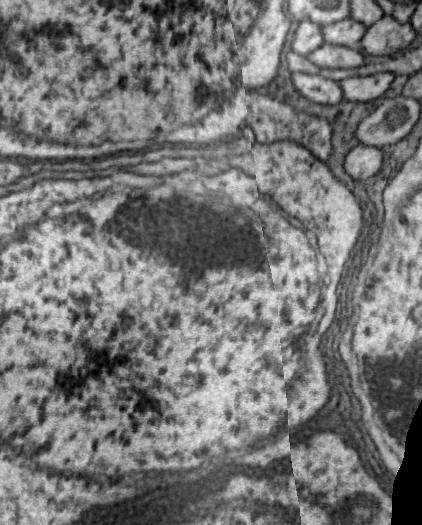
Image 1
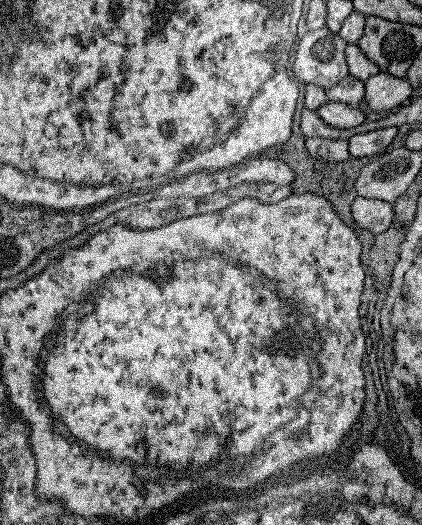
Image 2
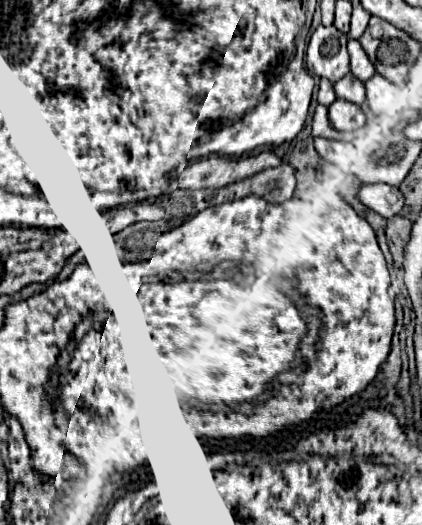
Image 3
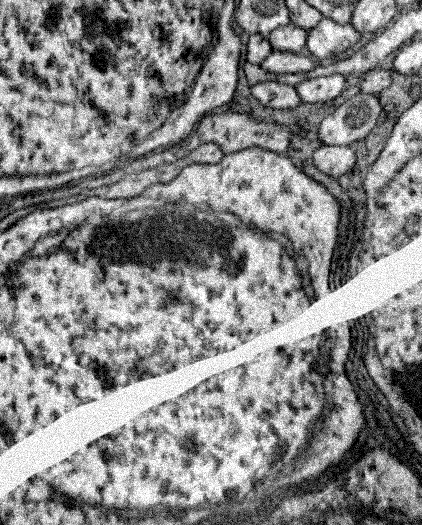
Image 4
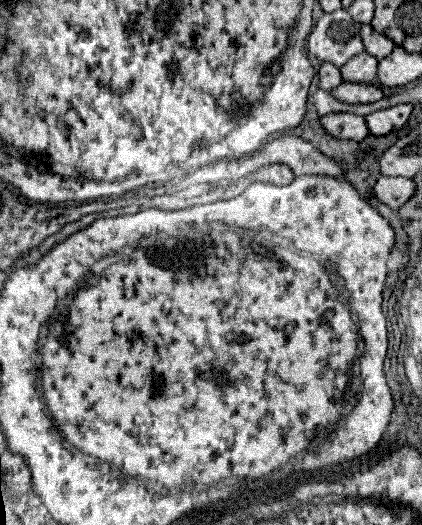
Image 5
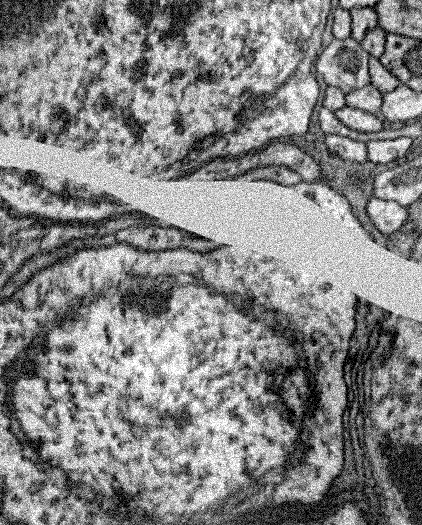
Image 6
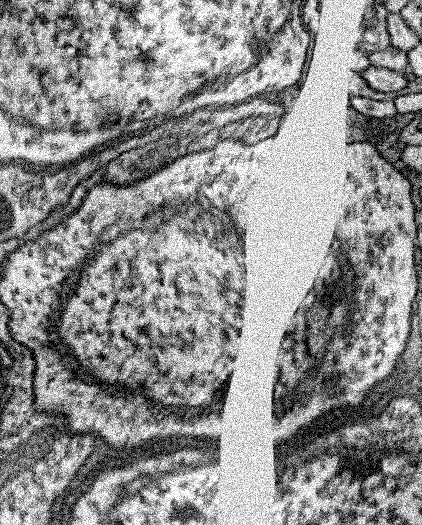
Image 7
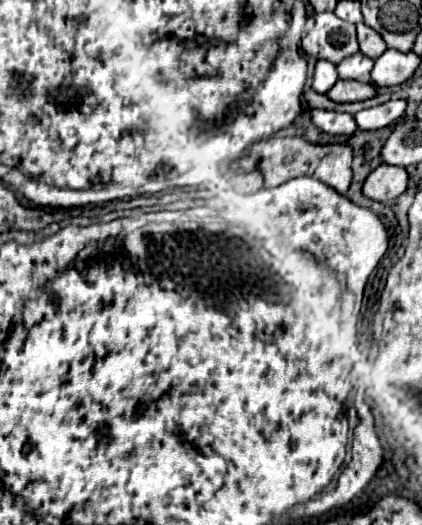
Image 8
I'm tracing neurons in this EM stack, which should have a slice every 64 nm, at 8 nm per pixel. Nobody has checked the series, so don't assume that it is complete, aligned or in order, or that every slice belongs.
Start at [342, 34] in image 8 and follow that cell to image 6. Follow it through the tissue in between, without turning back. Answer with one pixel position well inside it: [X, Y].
[343, 66]

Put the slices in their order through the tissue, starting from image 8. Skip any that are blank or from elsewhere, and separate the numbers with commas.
8, 1, 4, 5, 6, 2, 7, 3

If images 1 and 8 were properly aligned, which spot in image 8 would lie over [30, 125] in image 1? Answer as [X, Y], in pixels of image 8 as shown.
[56, 175]

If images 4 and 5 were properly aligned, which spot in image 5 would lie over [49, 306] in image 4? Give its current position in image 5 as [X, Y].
[107, 319]

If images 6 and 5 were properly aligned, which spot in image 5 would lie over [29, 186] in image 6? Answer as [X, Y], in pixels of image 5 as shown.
[41, 174]

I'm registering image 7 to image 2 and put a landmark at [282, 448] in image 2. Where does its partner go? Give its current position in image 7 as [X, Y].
[319, 409]

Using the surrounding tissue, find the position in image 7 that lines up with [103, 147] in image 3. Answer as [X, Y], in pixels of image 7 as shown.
[102, 77]

